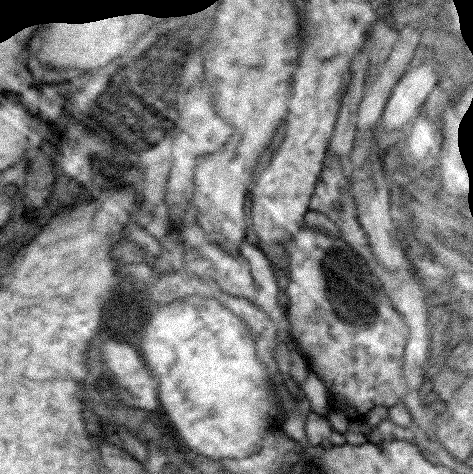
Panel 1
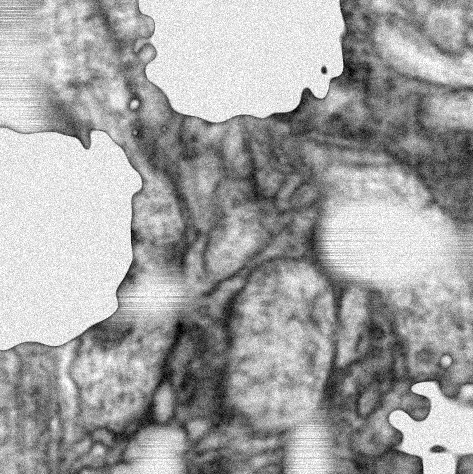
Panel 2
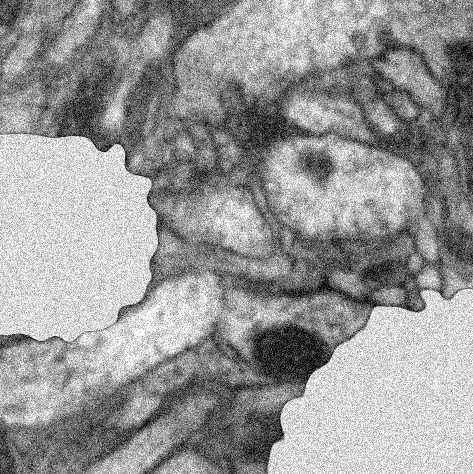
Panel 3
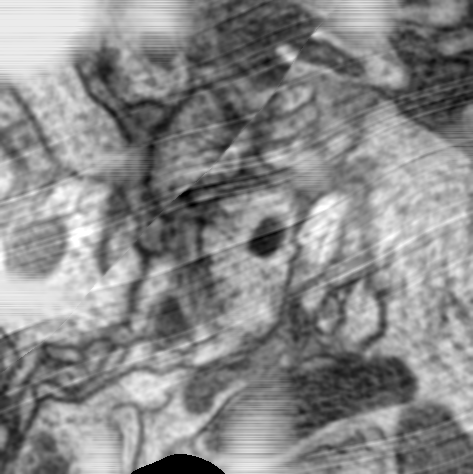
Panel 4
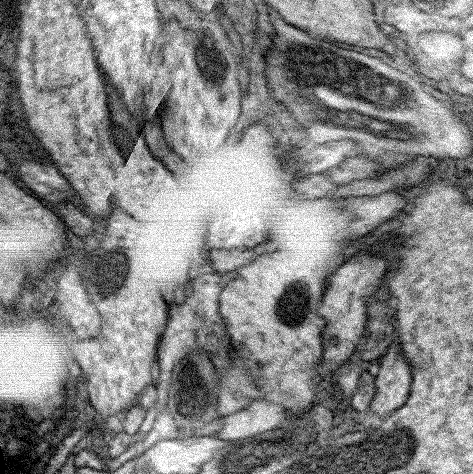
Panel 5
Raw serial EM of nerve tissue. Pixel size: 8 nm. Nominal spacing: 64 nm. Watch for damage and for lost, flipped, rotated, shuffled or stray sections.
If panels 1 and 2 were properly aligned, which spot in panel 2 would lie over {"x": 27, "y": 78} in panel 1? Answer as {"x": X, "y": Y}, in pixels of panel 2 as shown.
{"x": 348, "y": 6}

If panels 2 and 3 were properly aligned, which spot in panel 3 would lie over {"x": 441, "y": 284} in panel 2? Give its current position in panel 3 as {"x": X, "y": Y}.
{"x": 287, "y": 16}

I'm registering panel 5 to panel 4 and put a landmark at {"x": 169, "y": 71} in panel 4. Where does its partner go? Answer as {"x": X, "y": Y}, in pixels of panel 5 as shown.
{"x": 221, "y": 100}

